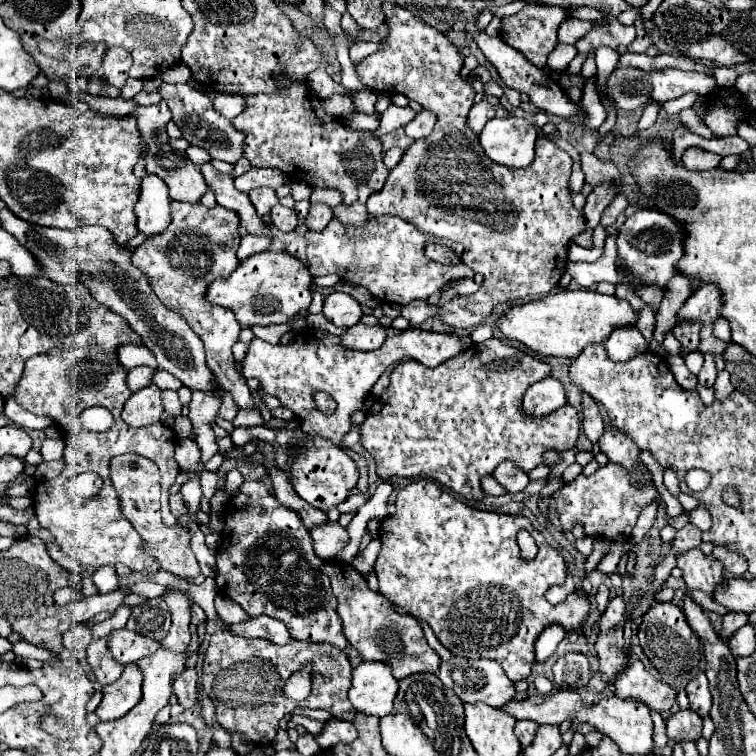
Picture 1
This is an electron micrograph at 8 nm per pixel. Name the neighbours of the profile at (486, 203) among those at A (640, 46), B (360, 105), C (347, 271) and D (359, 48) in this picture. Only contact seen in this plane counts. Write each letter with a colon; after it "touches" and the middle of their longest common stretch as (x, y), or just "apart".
A: apart
B: touches (372, 89)
C: touches (407, 222)
D: touches (371, 54)

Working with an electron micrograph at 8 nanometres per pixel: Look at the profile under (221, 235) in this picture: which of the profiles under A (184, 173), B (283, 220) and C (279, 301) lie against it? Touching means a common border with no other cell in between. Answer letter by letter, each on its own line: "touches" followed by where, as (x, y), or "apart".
A: touches (185, 202)
B: apart
C: touches (218, 304)

